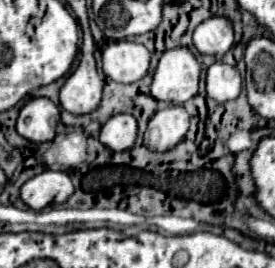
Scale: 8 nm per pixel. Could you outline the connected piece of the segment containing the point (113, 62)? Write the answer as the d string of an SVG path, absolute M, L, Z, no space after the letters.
M112 41L102 51L102 71L118 83L134 83L146 75L150 53L144 45L132 41Z

